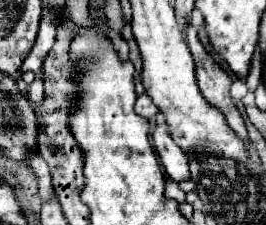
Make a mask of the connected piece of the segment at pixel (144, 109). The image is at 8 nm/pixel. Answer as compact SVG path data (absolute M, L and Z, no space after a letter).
M143 93L143 95L139 95L139 97L137 97L135 113L137 113L137 115L141 115L141 117L145 117L145 119L151 119L151 117L155 117L155 115L159 113L159 109L157 109L157 107L155 107L155 103L151 101L151 97L149 97L147 93Z

